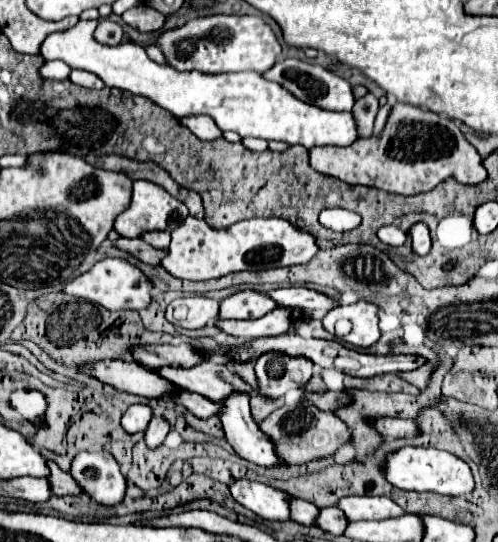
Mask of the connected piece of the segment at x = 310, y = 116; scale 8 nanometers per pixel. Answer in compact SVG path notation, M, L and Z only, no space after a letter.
M79 21L75 27L51 33L43 45L45 61L61 59L71 69L85 69L103 79L107 87L117 87L133 95L143 95L159 107L171 111L175 117L209 115L221 131L235 131L241 137L261 137L267 141L285 141L289 145L351 145L357 139L355 121L351 113L325 111L315 105L295 99L279 83L263 79L259 73L201 73L177 71L171 65L151 61L145 49L133 41L117 45L103 45L93 37L95 21Z

